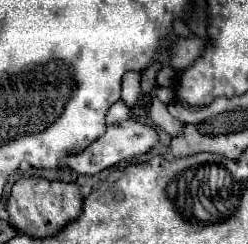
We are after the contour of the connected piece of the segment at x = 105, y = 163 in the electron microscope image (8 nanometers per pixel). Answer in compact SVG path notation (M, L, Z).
M125 119L117 125L109 125L105 129L105 133L99 139L95 139L89 147L85 147L81 153L69 155L65 159L65 165L79 175L95 175L95 173L99 173L107 167L113 167L113 165L117 165L125 159L133 159L133 157L147 153L155 143L157 143L157 133L155 133L153 127L143 125L139 121L133 121L133 119Z

